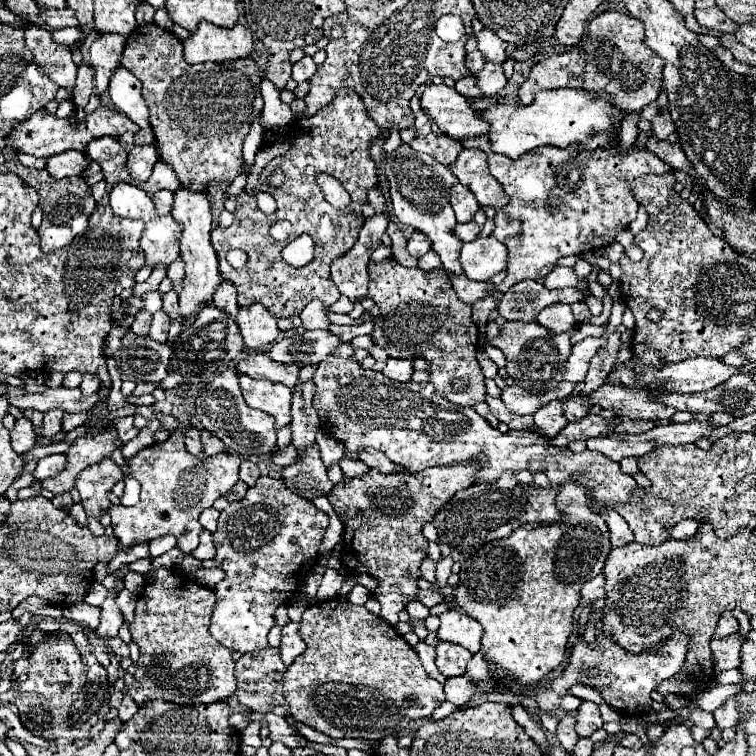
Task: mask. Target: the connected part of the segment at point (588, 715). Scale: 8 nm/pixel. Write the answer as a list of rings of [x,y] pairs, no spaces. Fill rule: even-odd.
[[[581,702],[581,706],[575,712],[575,718],[577,718],[577,734],[579,736],[591,736],[595,730],[599,730],[603,726],[599,708],[593,702]]]

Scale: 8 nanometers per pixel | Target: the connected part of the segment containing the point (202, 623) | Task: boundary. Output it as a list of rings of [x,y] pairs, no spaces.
[[[159,568],[155,572],[155,582],[147,582],[137,598],[135,620],[131,624],[133,642],[139,646],[141,656],[135,664],[135,682],[129,688],[129,696],[137,706],[143,706],[155,698],[175,704],[209,704],[217,700],[225,700],[235,692],[235,676],[233,676],[233,658],[231,652],[221,646],[209,634],[209,622],[215,606],[215,594],[209,588],[203,588],[195,582],[187,582],[181,576],[173,574],[169,568]]]

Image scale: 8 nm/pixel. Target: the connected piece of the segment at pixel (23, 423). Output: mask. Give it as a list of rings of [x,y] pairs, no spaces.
[[[17,418],[15,426],[9,430],[9,436],[11,436],[11,446],[17,454],[23,454],[27,450],[33,448],[33,442],[35,442],[35,432],[33,432],[33,424],[29,418]]]

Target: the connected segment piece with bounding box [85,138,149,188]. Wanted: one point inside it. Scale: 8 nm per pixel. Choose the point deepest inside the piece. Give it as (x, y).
(109, 153)

